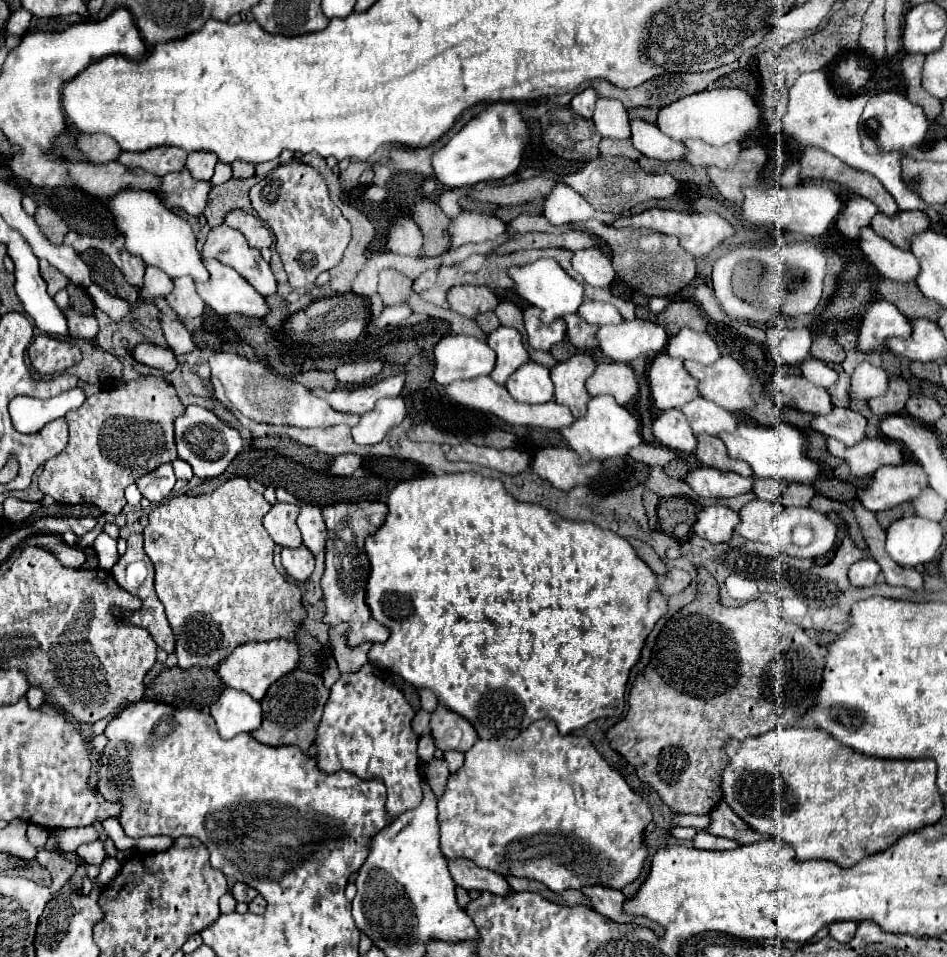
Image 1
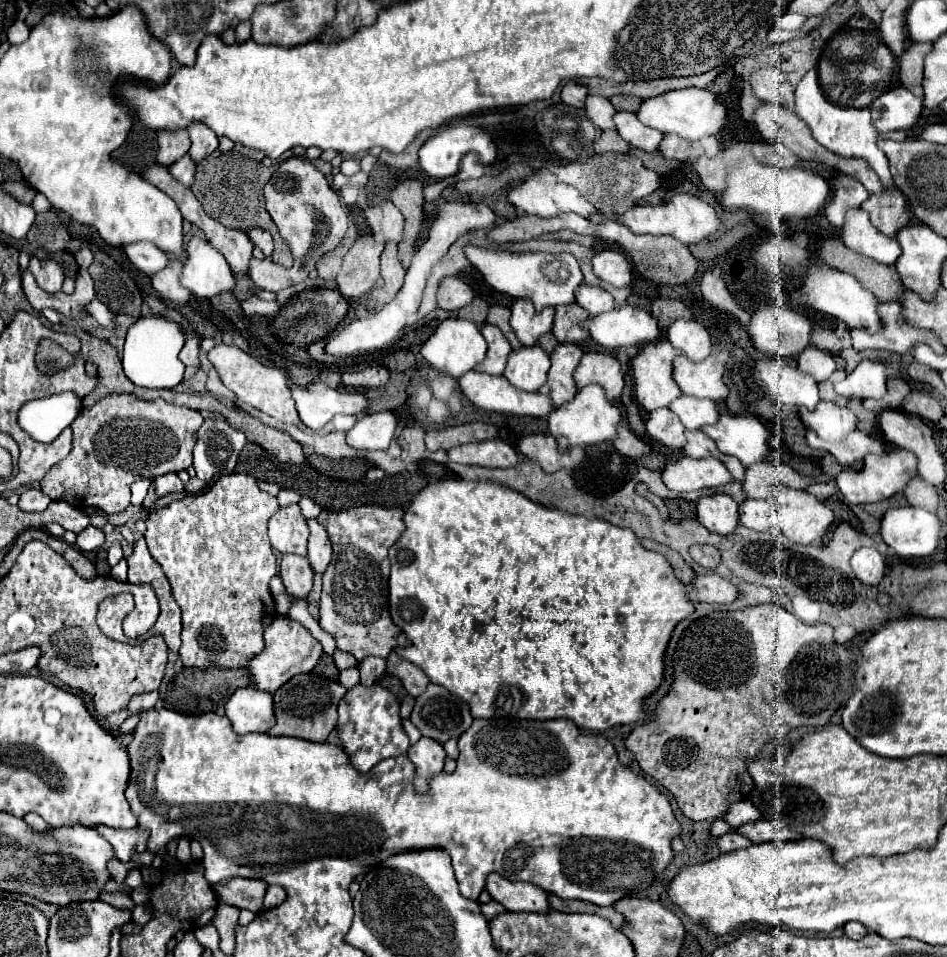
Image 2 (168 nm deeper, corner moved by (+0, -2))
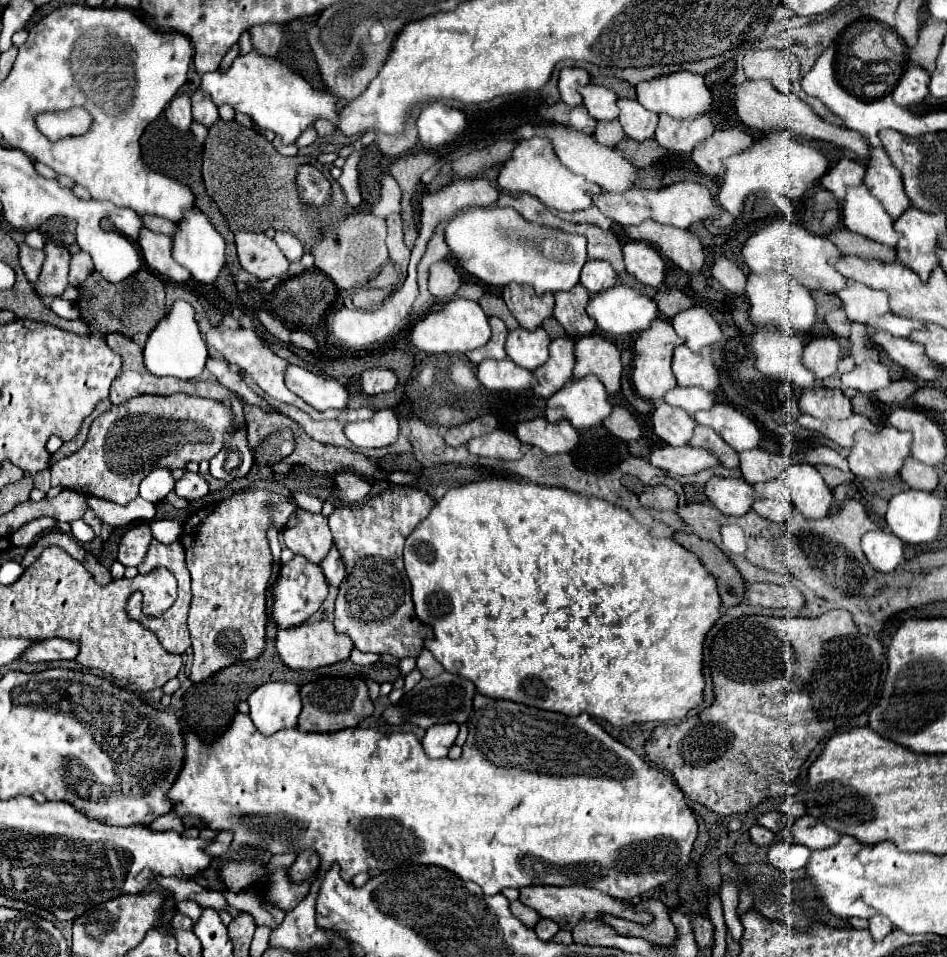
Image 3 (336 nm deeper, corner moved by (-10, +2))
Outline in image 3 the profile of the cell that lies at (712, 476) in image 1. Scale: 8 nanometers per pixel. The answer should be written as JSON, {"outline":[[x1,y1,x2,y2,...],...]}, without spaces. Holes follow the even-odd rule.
{"outline":[[691,445,653,449,649,455,649,463,673,475,693,475,699,473,701,469,719,465,715,455,709,455,707,451]]}

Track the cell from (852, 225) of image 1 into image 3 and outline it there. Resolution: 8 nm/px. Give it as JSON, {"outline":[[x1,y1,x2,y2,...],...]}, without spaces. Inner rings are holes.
{"outline":[[841,157,823,177,821,177,821,185,831,191,837,201,843,201,845,197,845,189,851,185,859,185,863,183,863,175,865,175,865,167,857,161,849,161,845,157]]}

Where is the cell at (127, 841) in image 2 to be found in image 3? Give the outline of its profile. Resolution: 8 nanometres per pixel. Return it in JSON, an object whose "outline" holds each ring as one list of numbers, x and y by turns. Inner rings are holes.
{"outline":[[167,813,163,817,157,817,153,823,151,823,151,829,155,831,179,831,183,833,185,831,185,825,183,825,183,819,173,815,173,813]]}

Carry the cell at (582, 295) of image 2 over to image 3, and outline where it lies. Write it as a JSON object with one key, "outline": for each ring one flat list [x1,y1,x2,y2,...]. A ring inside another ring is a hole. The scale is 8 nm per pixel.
{"outline":[[587,259,583,271,581,271,581,279,579,279,591,293,597,291,605,291,609,287,615,285,617,281,617,273,613,271,613,267,607,261,601,259]]}

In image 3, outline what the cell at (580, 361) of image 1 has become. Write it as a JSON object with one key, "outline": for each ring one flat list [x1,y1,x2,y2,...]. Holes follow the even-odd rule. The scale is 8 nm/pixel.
{"outline":[[561,337,561,339,551,341,549,359,533,371,533,375,535,375,533,391,543,399,557,393,561,389,561,385,571,381,573,365,575,365,573,339]]}

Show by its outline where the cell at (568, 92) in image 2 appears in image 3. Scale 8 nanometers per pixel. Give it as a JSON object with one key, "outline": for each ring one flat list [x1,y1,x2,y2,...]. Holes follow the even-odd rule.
{"outline":[[563,67,559,73,559,93,561,93,561,101,565,101,567,105,579,105,581,103,581,95,577,91,577,87,589,83,589,73,585,69,579,67]]}

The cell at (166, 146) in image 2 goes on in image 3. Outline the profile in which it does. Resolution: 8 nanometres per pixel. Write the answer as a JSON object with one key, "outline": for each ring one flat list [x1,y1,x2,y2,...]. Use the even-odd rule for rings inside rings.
{"outline":[[187,93,183,95,175,95,175,99,165,107,165,117,171,125,175,125,177,129,187,131,193,123,191,117,191,99]]}

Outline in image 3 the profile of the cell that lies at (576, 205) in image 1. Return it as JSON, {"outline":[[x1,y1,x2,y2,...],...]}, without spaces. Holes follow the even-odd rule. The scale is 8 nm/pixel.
{"outline":[[533,135,531,139,519,139,505,163,499,169,497,183,507,193,531,193,541,203,555,207,559,211,579,211,593,205,591,195,595,187,581,175,573,175,555,155,553,145,547,137]]}

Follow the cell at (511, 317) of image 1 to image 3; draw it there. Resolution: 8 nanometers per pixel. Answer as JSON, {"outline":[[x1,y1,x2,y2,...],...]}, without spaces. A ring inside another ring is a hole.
{"outline":[[485,293,485,295,479,299,479,305,481,305,481,309,485,311,487,317,491,317,491,315,499,317,509,329,517,329,517,327,519,327,519,323,513,319,511,311,507,309,507,305,505,305,505,301,503,301,501,297,491,295,491,293]]}

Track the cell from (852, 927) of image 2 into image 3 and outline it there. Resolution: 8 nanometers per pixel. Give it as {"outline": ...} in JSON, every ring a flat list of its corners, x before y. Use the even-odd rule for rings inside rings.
{"outline":[[875,915,869,921,869,931,871,931,873,939,879,939,881,941,883,937,887,937,893,931,893,923,885,915]]}

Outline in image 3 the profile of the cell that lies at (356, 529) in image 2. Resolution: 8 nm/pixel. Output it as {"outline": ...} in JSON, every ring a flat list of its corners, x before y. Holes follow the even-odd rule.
{"outline":[[397,485,367,499,361,505,341,505,329,517,329,527,335,537,335,547,341,553,341,559,347,567,347,577,339,587,339,597,335,603,333,625,337,633,351,635,359,651,365,651,365,653,371,651,379,655,389,653,399,659,419,657,421,649,425,647,425,639,433,637,433,629,421,623,413,609,411,583,403,567,403,545,405,545,407,535,425,519,425,515,431,513,435,505,437,505,435,497,431,497,427,491]]}

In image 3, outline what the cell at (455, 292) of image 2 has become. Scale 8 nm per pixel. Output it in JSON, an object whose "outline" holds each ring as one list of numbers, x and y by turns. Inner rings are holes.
{"outline":[[439,261,429,267,429,291,441,301,449,301,461,285,461,277,453,269,453,265]]}

